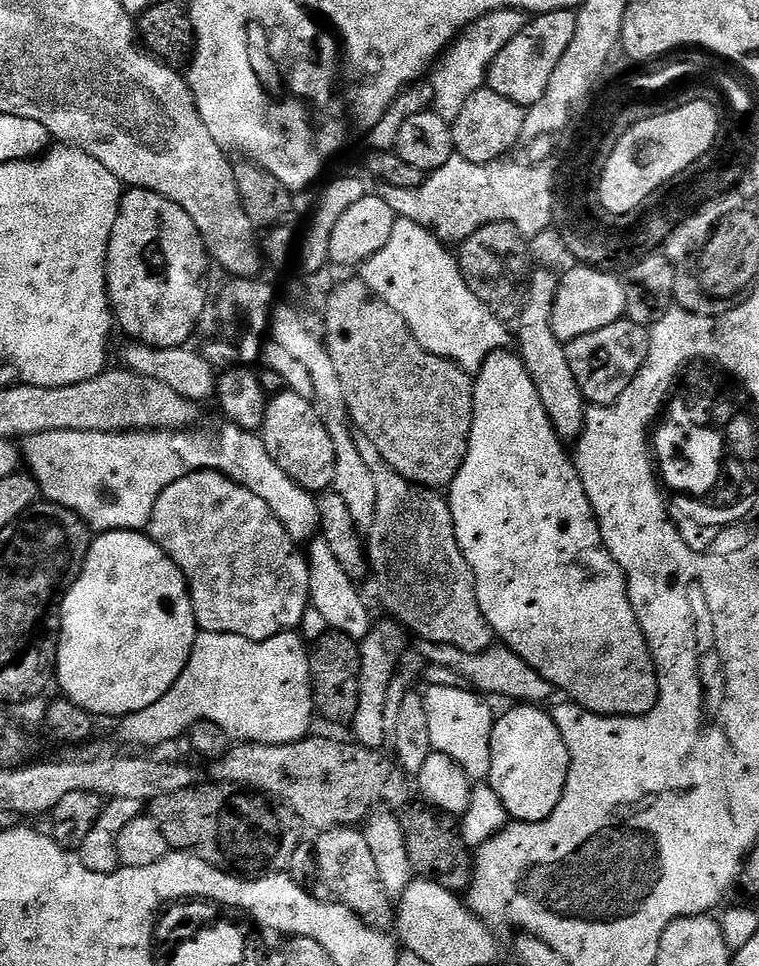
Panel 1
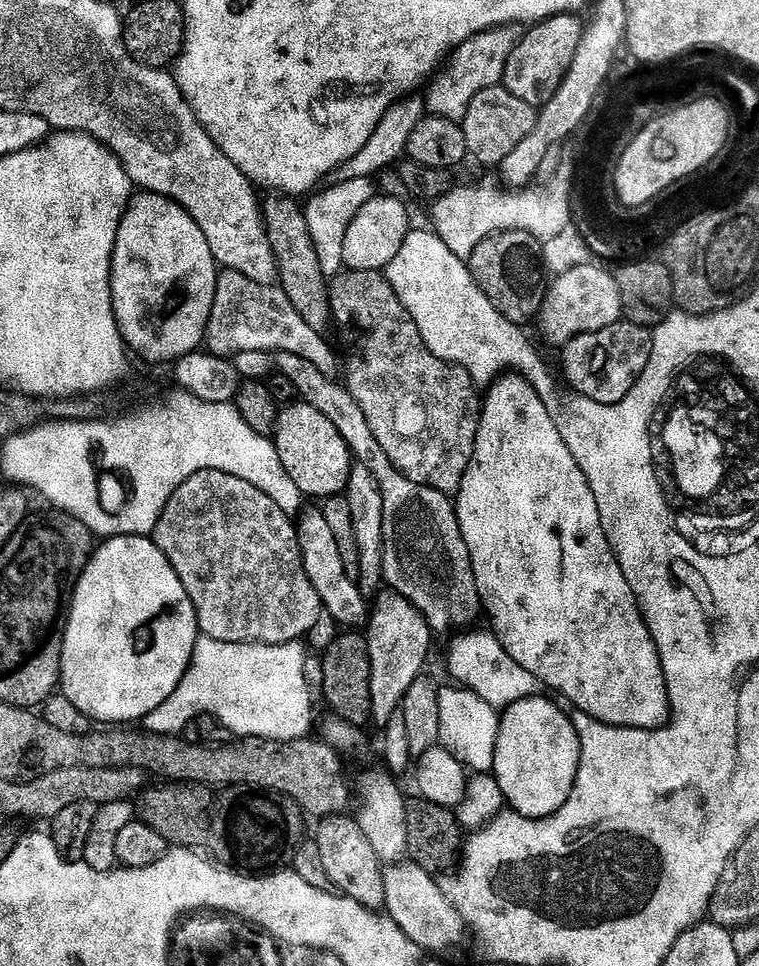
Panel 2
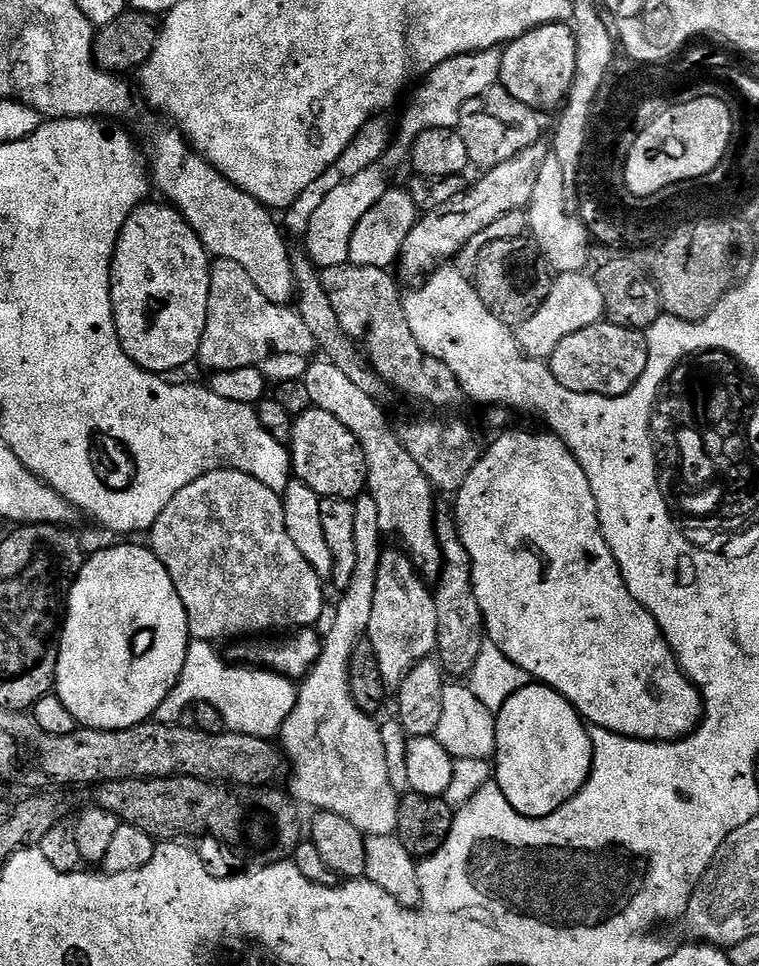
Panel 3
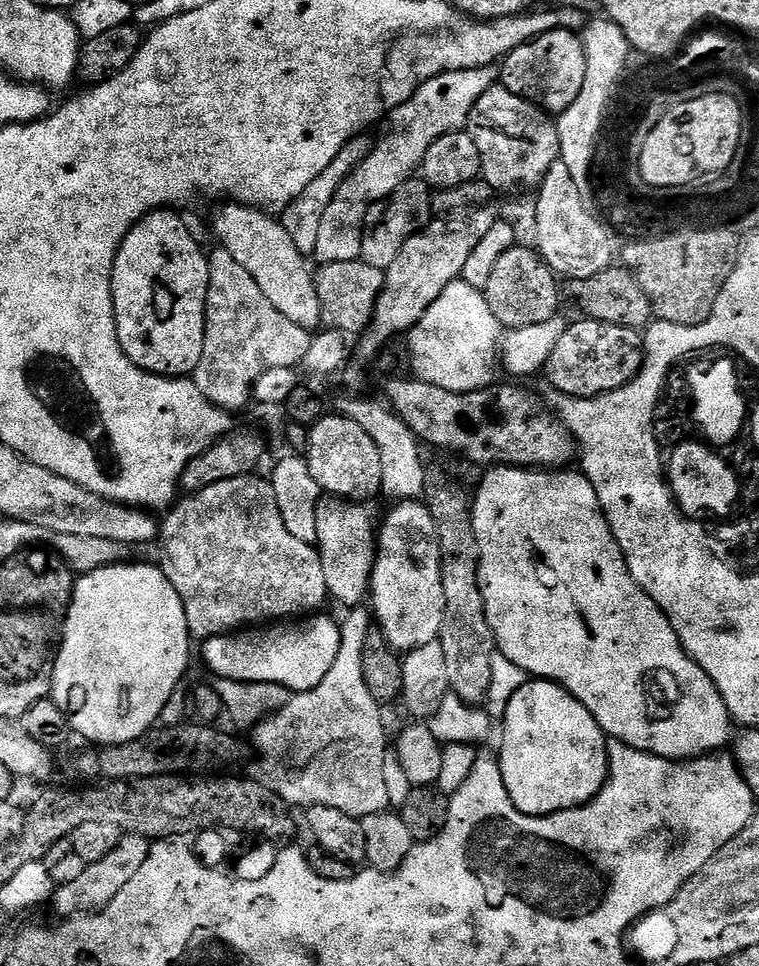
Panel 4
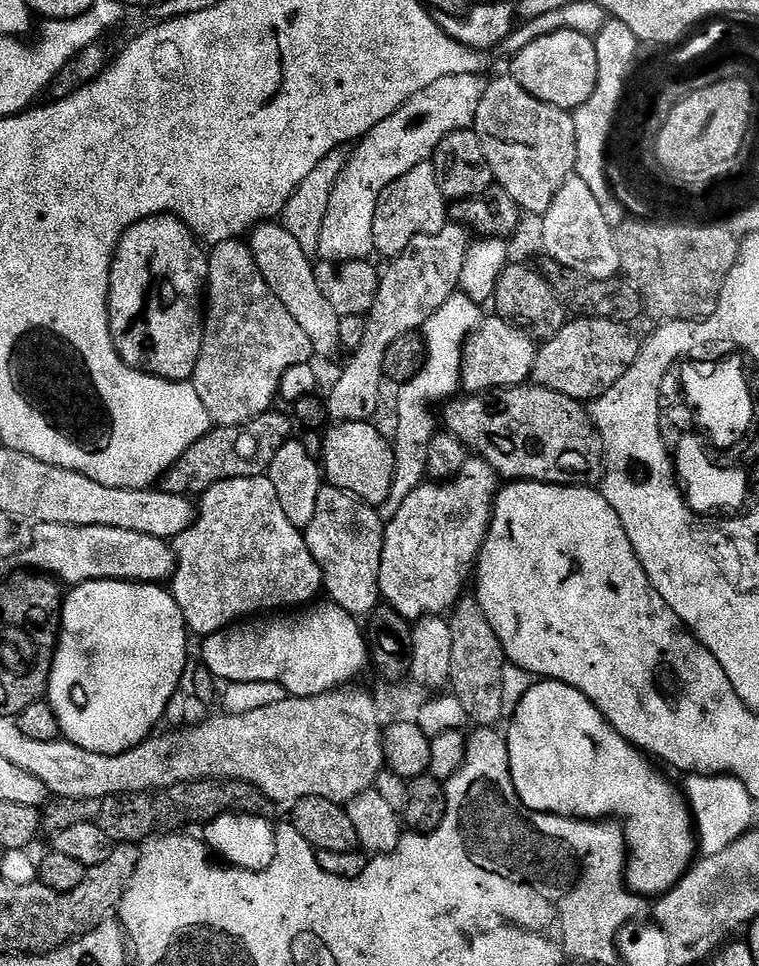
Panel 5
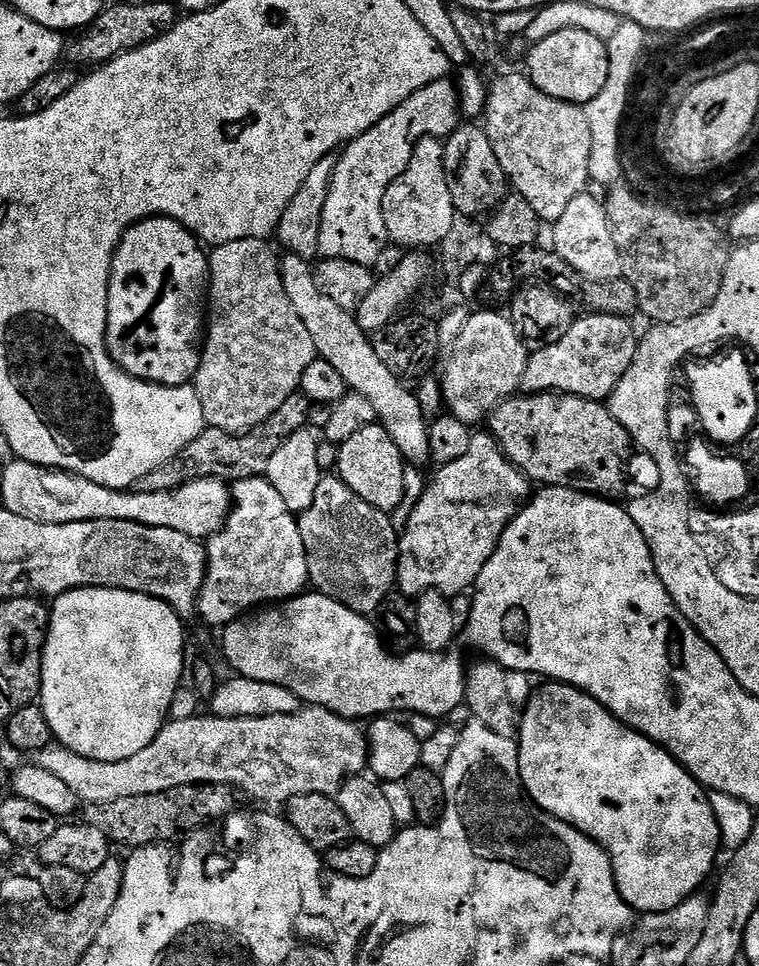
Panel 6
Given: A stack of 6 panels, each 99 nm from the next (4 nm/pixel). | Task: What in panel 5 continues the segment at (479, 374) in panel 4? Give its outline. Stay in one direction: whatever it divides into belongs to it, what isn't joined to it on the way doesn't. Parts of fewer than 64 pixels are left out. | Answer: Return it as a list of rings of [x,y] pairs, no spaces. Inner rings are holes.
[[[462,294],[451,296],[449,300],[442,306],[442,310],[435,312],[422,329],[422,339],[424,342],[424,364],[421,366],[420,372],[412,381],[399,385],[396,396],[396,440],[394,436],[394,451],[396,453],[396,465],[394,466],[394,482],[390,490],[390,498],[386,498],[386,502],[378,505],[380,520],[387,526],[394,518],[394,514],[398,514],[398,509],[402,506],[402,502],[406,502],[406,498],[410,498],[410,494],[414,494],[420,489],[420,485],[425,483],[428,474],[428,448],[432,444],[434,429],[432,429],[432,403],[435,400],[439,402],[447,402],[461,391],[460,383],[460,363],[464,357],[464,341],[480,327],[482,323],[481,305],[470,302],[470,298],[466,298]]]

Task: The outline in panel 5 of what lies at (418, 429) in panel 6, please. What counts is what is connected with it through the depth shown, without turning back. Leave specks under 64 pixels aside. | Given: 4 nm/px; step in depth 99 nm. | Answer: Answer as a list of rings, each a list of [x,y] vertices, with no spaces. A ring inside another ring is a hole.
[[[280,222],[257,224],[250,233],[250,247],[262,278],[282,302],[282,306],[286,306],[294,322],[302,326],[306,338],[310,338],[313,353],[319,357],[340,352],[339,326],[342,317],[334,310],[334,306],[330,306],[330,302],[326,302],[322,290],[318,290],[313,257],[308,256],[302,246],[298,246],[296,239]]]

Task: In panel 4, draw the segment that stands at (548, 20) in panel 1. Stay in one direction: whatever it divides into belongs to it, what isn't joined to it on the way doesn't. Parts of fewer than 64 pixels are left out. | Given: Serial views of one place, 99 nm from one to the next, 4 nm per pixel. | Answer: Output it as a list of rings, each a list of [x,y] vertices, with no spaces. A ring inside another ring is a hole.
[[[555,28],[552,32],[537,36],[535,40],[515,48],[510,55],[504,57],[499,69],[499,83],[510,90],[510,94],[518,94],[523,100],[538,102],[539,107],[549,114],[564,112],[567,108],[568,111],[575,109],[576,99],[582,91],[582,82],[586,82],[586,50],[583,39],[575,31]]]

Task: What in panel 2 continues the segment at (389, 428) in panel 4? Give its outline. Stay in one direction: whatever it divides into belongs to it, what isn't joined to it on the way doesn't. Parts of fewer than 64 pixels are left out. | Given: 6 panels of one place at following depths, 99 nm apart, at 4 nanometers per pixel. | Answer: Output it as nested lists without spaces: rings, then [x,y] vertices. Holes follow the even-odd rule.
[[[281,352],[274,361],[279,375],[290,378],[290,382],[294,382],[297,397],[303,403],[314,406],[314,410],[326,414],[326,418],[330,418],[330,422],[334,422],[338,434],[342,434],[346,446],[352,451],[355,463],[366,466],[366,470],[370,470],[370,474],[374,474],[374,478],[382,490],[384,584],[391,591],[409,600],[424,615],[433,633],[440,634],[440,632],[450,631],[463,616],[470,615],[472,607],[475,609],[478,604],[470,550],[466,550],[466,542],[462,538],[462,530],[458,526],[455,503],[446,494],[442,494],[430,486],[410,482],[410,478],[406,478],[398,471],[390,462],[390,458],[386,458],[386,450],[382,450],[382,446],[378,446],[378,438],[374,438],[374,433],[370,431],[370,425],[366,422],[366,414],[362,414],[362,406],[358,406],[358,402],[354,402],[354,398],[341,381],[339,384],[336,378],[322,374],[322,370],[318,370],[318,366],[314,366],[310,362],[306,362],[306,358],[298,358],[294,354]]]

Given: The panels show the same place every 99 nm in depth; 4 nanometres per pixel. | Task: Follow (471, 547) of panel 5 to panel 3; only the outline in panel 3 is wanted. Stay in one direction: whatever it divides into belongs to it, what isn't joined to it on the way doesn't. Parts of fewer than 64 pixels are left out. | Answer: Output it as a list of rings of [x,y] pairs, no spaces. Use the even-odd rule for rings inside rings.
[[[385,551],[380,557],[378,588],[374,590],[374,610],[370,610],[370,626],[366,637],[374,646],[374,654],[378,658],[378,670],[382,670],[384,683],[392,690],[399,689],[407,676],[423,660],[429,659],[436,652],[438,642],[438,606],[433,589],[416,571],[412,561],[404,555],[403,551],[395,551]]]

